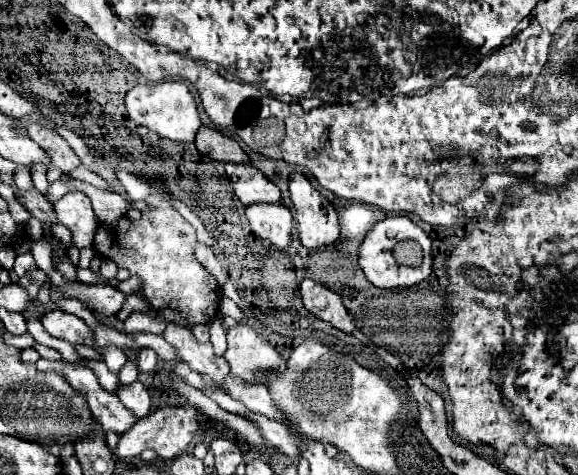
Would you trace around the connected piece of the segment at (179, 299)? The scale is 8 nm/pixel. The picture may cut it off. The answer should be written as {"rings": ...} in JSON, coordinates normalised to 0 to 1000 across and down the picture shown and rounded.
{"rings":[[[282,389],[265,394],[261,415],[254,419],[261,444],[251,444],[244,453],[244,465],[230,465],[220,457],[209,457],[206,465],[192,469],[192,474],[171,474],[168,491],[164,491],[164,524],[171,528],[171,537],[178,537],[182,545],[199,549],[206,562],[216,562],[227,571],[230,583],[240,583],[244,596],[244,621],[251,625],[251,634],[261,646],[258,663],[247,659],[227,659],[213,684],[216,684],[216,701],[234,701],[234,697],[258,697],[268,705],[279,705],[285,693],[289,676],[299,676],[313,688],[334,693],[344,680],[362,680],[372,672],[372,655],[379,646],[379,596],[372,592],[372,583],[337,545],[334,533],[334,516],[337,516],[337,482],[313,457],[313,448],[306,448],[289,419],[289,398]]]}

